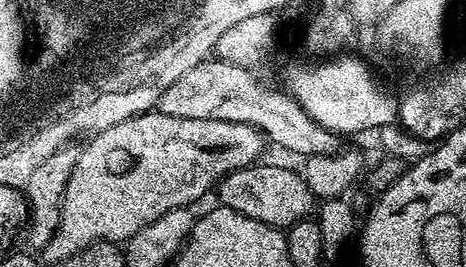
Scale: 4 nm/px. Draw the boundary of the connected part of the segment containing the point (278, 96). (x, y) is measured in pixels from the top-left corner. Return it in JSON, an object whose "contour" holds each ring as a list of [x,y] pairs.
{"contour":[[[209,57],[164,91],[158,109],[168,116],[188,117],[190,120],[226,120],[250,124],[263,132],[271,144],[273,142],[304,159],[310,156],[336,155],[343,150],[341,136],[316,123],[282,88],[270,87],[255,75],[251,68]]]}

